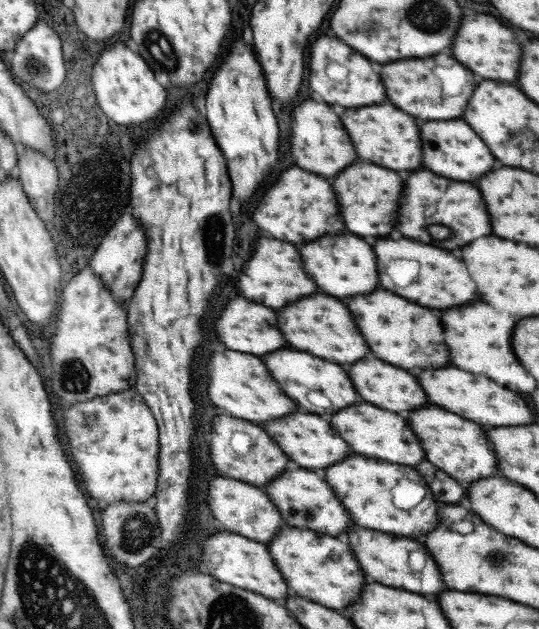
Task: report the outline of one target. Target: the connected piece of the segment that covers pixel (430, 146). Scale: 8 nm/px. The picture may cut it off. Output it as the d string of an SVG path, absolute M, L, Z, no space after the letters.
M459 119L451 121L427 121L419 127L421 135L421 153L423 153L423 167L431 169L433 173L457 179L457 181L471 181L485 175L489 169L495 169L495 159L483 145L483 141Z

